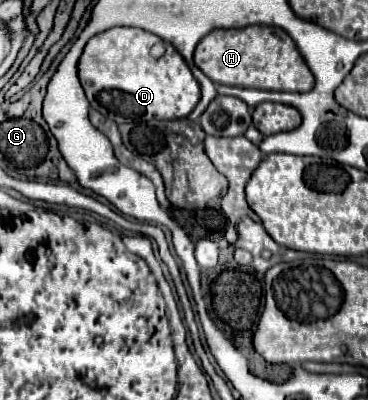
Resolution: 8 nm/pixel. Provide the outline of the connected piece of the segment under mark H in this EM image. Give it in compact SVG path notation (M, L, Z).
M272 26L212 30L196 46L194 64L216 84L278 92L308 92L314 86L314 76L300 56L294 40L282 28Z

